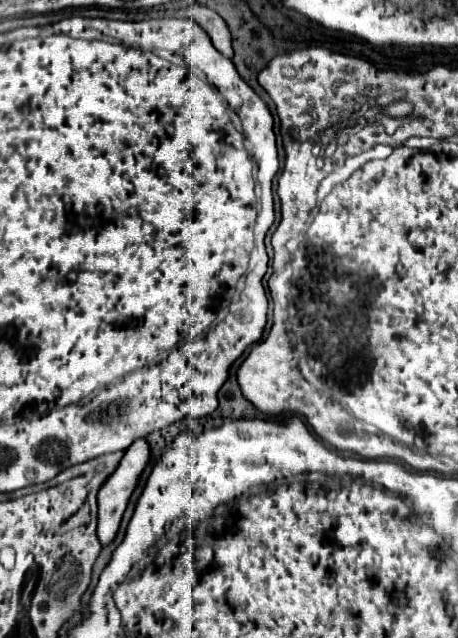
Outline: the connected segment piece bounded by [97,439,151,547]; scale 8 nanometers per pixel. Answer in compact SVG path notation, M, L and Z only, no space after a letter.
M137 439L137 441L127 449L127 453L125 453L125 457L121 459L119 467L115 469L115 473L113 473L113 475L105 481L105 485L101 487L101 491L99 491L99 525L97 525L97 537L99 537L101 547L107 547L107 545L115 539L115 535L117 535L117 531L119 531L119 525L121 525L121 517L123 517L123 513L125 513L125 509L127 509L129 499L131 499L131 493L133 493L133 489L137 487L137 481L139 481L143 469L147 467L149 459L151 459L149 443L147 443L145 439Z

